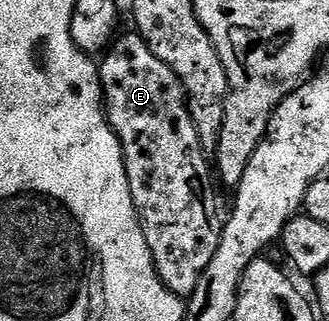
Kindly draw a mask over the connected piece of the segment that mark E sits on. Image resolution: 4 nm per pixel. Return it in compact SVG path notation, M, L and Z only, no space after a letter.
M135 31L114 38L100 60L101 94L105 104L105 116L117 135L123 149L123 161L127 169L127 181L131 189L131 201L141 222L143 237L151 249L151 257L165 288L171 293L188 297L195 293L199 277L207 273L215 249L219 249L223 215L217 212L217 195L213 192L215 175L211 170L210 156L195 133L195 121L191 121L185 90L175 73L143 41Z

